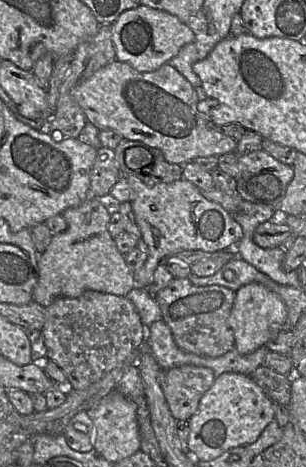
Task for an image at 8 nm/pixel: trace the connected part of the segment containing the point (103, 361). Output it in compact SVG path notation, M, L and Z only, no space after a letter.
M86 291L77 298L59 297L45 308L46 321L42 335L47 347L47 358L60 366L75 390L86 389L99 381L145 342L145 327L140 316L133 303L124 296Z

